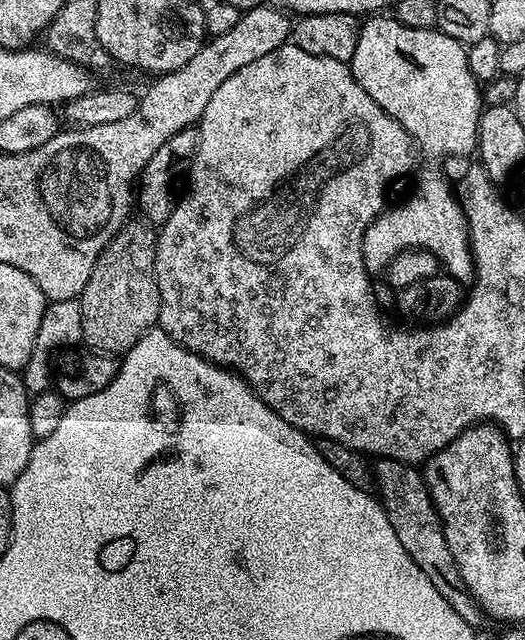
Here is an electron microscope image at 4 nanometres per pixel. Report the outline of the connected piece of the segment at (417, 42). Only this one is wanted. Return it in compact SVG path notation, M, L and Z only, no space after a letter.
M370 17L361 24L356 53L349 62L350 70L368 97L394 119L401 115L475 115L479 119L484 110L483 92L478 80L472 77L472 69L468 69L464 44L434 27L412 29L393 17L382 18L386 17Z

